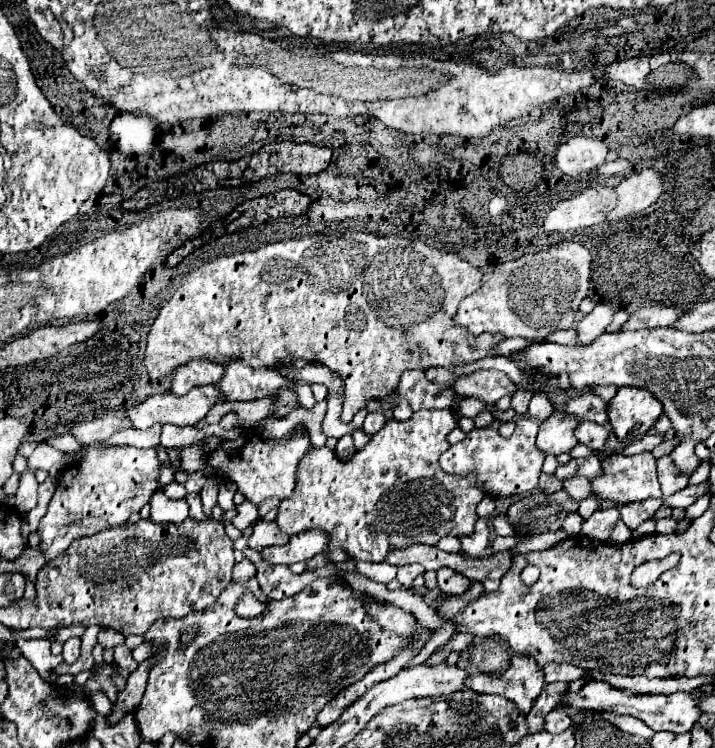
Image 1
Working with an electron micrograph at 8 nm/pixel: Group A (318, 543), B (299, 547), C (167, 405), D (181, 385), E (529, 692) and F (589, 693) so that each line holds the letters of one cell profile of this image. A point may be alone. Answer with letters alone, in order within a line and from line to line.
A B
C
D
E
F

